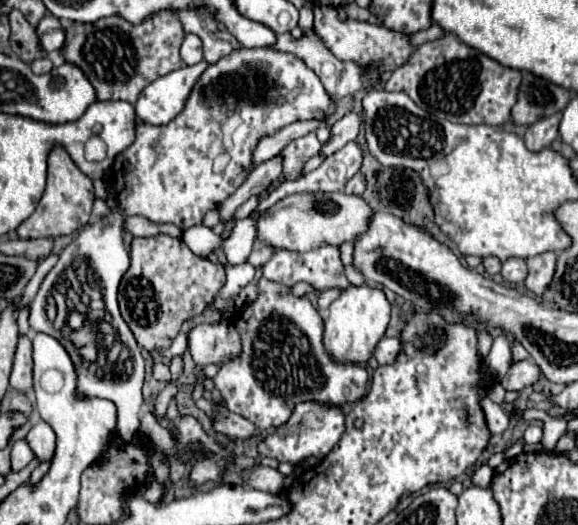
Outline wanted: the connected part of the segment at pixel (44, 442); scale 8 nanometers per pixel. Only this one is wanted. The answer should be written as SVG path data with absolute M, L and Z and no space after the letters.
M36 422L36 424L30 428L30 432L28 432L28 436L26 436L26 442L28 442L28 446L30 446L32 452L34 452L34 456L36 456L40 462L48 462L48 460L52 458L52 454L54 454L56 434L54 434L54 430L52 430L46 422Z

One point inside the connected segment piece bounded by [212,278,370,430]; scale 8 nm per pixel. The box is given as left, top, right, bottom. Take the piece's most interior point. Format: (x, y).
(283, 361)

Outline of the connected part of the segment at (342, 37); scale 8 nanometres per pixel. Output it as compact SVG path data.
M318 6L314 8L314 32L324 40L324 44L334 52L336 58L340 60L352 60L358 64L382 64L382 70L394 70L402 66L410 54L412 46L408 42L408 36L402 32L394 32L382 26L374 26L368 22L358 22L358 20L346 20L340 22L336 8L332 6Z

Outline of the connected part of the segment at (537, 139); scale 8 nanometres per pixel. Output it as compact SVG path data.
M558 112L534 122L524 134L524 142L526 142L528 150L538 152L538 150L550 146L554 142L554 138L558 136L558 124L560 124L560 114Z

